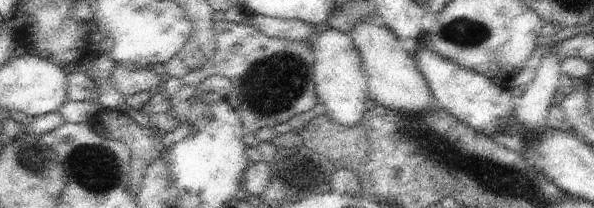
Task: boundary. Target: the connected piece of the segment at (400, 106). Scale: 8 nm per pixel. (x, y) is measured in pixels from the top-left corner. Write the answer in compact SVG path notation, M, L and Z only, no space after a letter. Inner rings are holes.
M373 16L359 20L351 30L351 38L355 40L355 48L361 54L363 70L367 72L367 92L369 92L371 102L391 106L401 112L429 110L431 102L435 102L435 100L433 100L431 88L427 86L425 76L417 68L415 58L401 48L401 40L397 38L397 34L389 26L371 24L369 22L371 18Z

